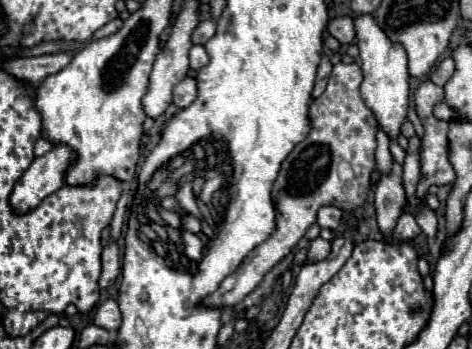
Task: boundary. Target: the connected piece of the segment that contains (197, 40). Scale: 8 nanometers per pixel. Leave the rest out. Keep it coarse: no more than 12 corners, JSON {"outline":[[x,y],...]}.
{"outline":[[203,20],[193,32],[193,44],[205,44],[217,30],[215,20]]}

